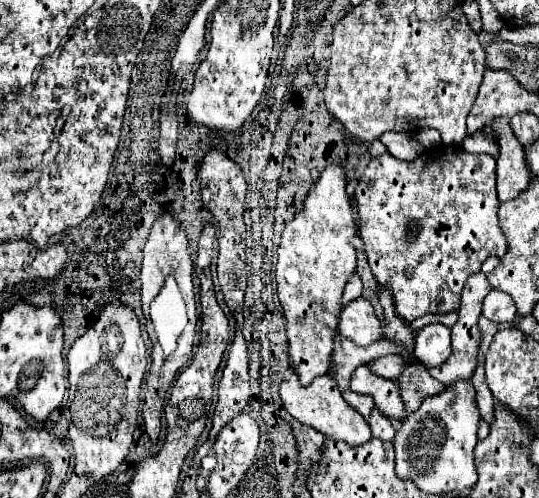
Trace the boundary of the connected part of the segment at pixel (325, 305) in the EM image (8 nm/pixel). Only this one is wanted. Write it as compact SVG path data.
M330 164L320 180L312 186L304 200L302 212L294 216L292 222L286 224L280 246L278 246L278 264L276 264L276 282L278 282L278 298L286 316L286 336L288 336L288 360L302 386L310 386L310 382L318 376L328 374L332 364L334 336L342 310L342 292L346 282L356 270L356 250L350 246L350 238L356 234L354 210L350 204L350 196L346 194L346 178L344 168L340 164Z

